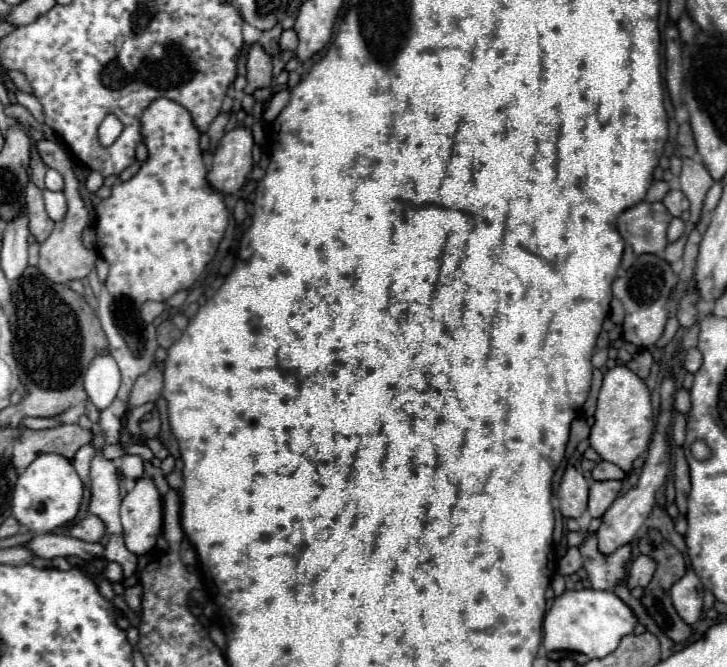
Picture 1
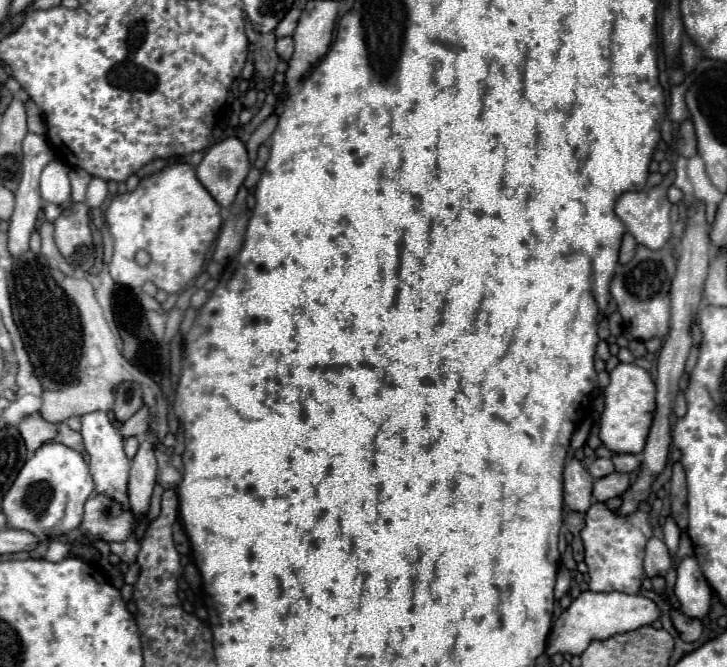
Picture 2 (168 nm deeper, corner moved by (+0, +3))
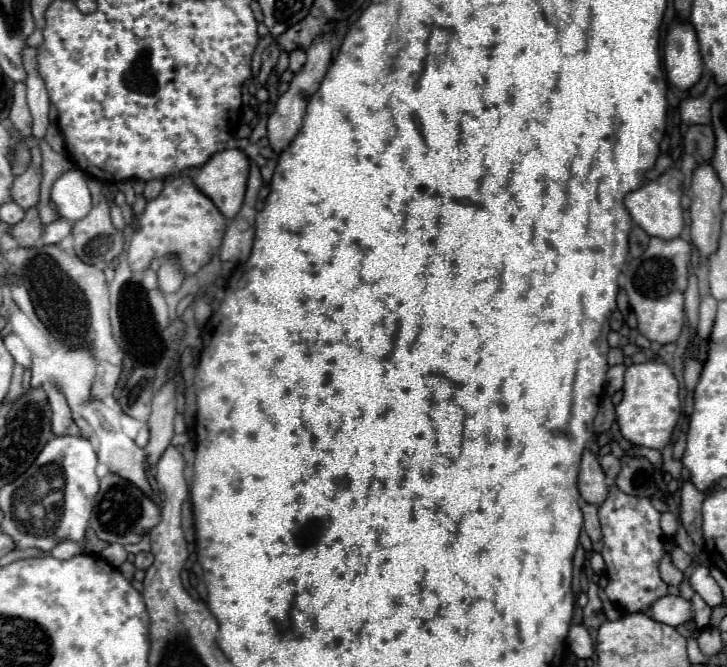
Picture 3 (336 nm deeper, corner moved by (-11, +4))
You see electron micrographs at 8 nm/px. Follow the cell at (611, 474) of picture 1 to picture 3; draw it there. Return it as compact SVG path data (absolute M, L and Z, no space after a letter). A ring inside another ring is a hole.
M604 455L600 459L600 465L602 465L608 479L614 479L620 473L620 459L616 459L614 455Z

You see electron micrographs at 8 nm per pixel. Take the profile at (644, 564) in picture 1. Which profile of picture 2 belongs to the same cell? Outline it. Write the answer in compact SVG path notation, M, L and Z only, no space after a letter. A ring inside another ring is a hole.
M651 538L645 548L645 574L647 574L647 578L665 576L669 572L671 564L673 564L671 554L669 554L665 542L659 538Z

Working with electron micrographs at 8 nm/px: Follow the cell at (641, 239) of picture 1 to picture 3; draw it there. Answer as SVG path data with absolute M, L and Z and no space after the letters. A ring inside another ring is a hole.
M668 169L656 181L646 183L644 187L628 193L624 197L624 205L630 211L636 225L640 225L650 237L658 239L676 239L684 228L683 210L680 207L682 197L682 173L678 169Z

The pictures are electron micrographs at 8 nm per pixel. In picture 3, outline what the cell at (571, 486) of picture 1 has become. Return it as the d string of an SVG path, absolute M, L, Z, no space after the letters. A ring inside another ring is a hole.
M586 449L582 455L580 475L578 475L580 497L590 505L602 505L608 497L608 481L598 463L598 459Z

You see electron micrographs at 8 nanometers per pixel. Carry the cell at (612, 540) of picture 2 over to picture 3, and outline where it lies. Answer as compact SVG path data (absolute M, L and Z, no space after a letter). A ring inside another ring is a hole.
M616 485L610 487L608 499L598 507L602 525L602 557L608 571L606 595L626 613L646 611L656 599L666 595L668 585L658 575L658 563L664 555L664 535L660 529L660 511L656 511L648 497L624 495Z

